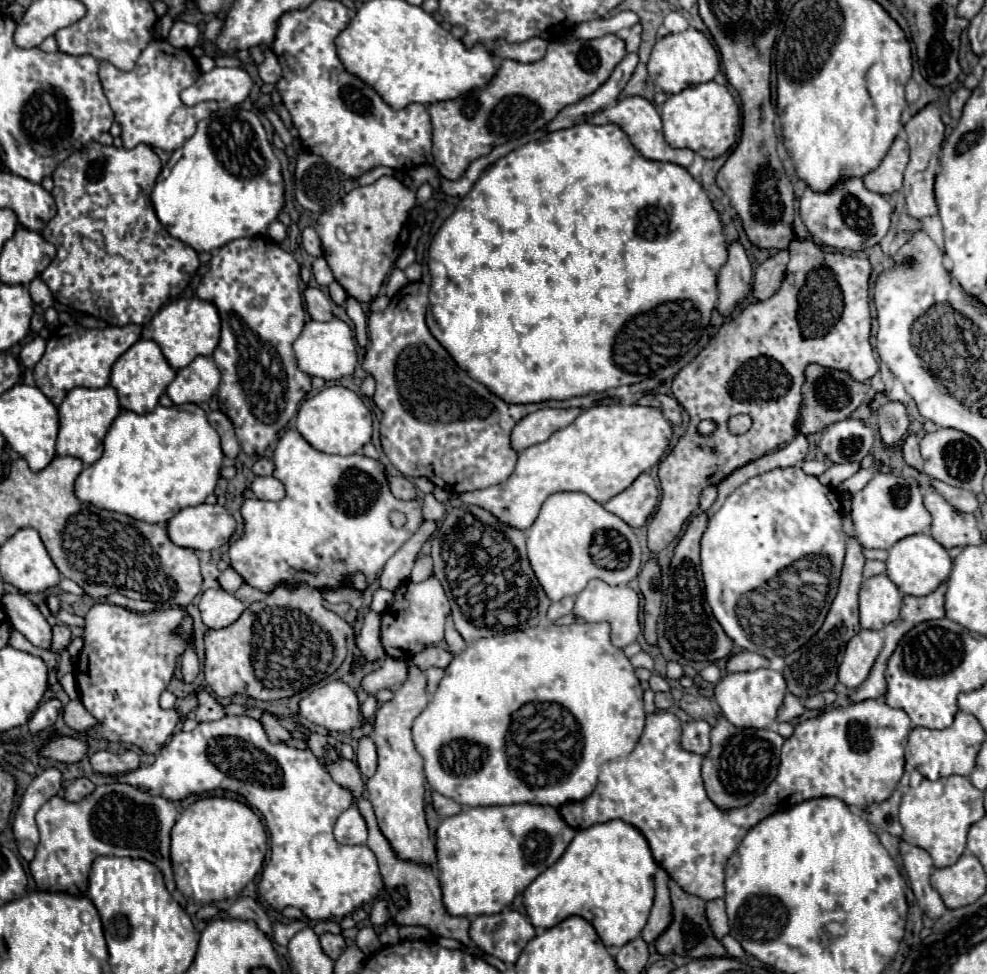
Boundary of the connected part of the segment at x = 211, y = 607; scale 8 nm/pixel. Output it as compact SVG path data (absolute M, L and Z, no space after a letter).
M207 589L199 601L199 611L209 629L223 629L239 619L245 605L233 593L223 589Z

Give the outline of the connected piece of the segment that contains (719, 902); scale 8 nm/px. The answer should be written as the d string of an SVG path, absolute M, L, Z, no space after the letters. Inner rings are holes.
M713 899L707 903L707 917L711 923L711 929L717 939L729 933L729 923L727 923L727 913L725 913L725 901L723 899Z

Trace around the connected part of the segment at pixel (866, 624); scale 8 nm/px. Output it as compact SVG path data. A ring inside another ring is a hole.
M885 575L869 577L861 583L859 591L859 611L863 629L883 629L887 623L899 617L901 593L895 583Z

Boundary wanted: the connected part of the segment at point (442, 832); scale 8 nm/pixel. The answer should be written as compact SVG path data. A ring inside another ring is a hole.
M517 803L517 805L493 805L471 807L459 815L447 817L437 833L437 875L443 889L443 903L451 915L493 915L513 903L513 899L525 891L525 887L547 867L551 867L567 849L575 829L569 827L555 807Z

